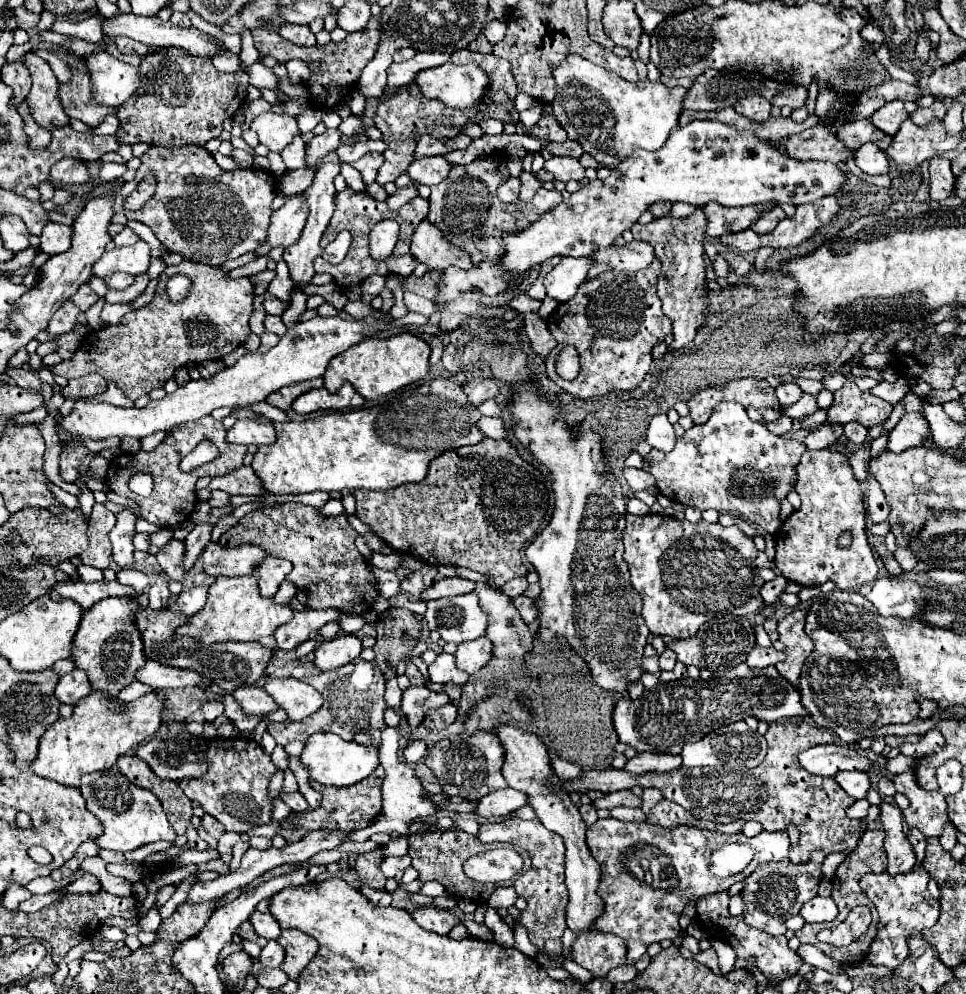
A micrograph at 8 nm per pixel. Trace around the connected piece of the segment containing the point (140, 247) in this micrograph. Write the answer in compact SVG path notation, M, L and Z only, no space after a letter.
M140 240L134 246L104 252L102 258L94 262L92 274L98 278L106 278L112 272L128 272L132 276L138 276L148 270L148 264L150 264L150 248L144 240Z

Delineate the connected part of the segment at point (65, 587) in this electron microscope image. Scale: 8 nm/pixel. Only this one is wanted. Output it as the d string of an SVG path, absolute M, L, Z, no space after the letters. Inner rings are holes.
M118 580L106 582L58 582L52 586L52 590L56 594L60 594L62 598L72 598L76 600L84 610L88 610L90 606L94 606L96 602L108 598L108 596L118 596L118 598L134 598L134 588L132 586L122 586Z

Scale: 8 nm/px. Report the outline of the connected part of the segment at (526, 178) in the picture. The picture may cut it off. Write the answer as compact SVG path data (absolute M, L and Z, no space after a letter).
M522 172L520 176L520 182L522 182L522 190L520 190L520 200L532 200L536 190L540 188L540 182L538 178L532 174L532 172Z

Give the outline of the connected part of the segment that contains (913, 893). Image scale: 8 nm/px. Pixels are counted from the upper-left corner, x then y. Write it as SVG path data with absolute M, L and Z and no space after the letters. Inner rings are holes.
M916 864L906 874L890 876L888 872L882 874L866 874L860 882L862 892L872 900L880 914L878 922L878 936L870 944L870 962L884 964L888 968L898 968L908 956L908 938L914 932L922 932L924 928L932 928L940 913L938 899L932 897L928 891L930 874L924 870L922 864Z

